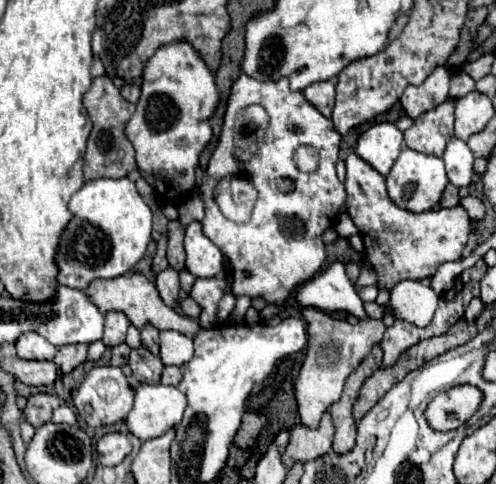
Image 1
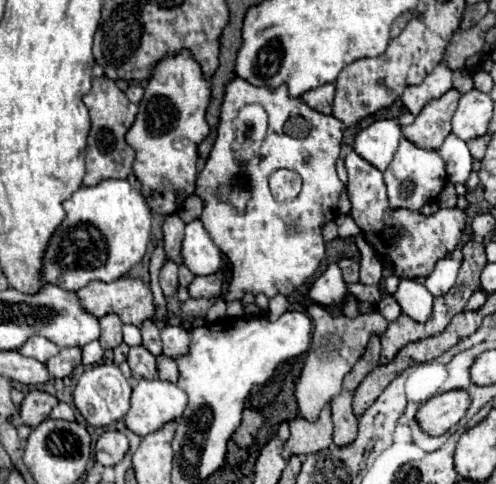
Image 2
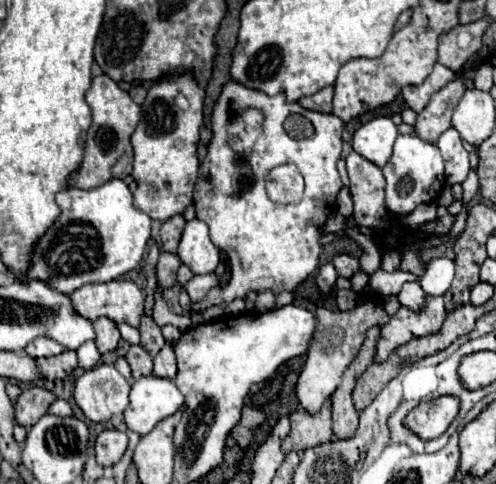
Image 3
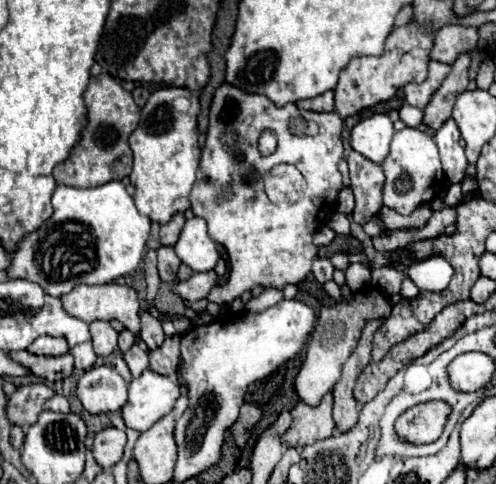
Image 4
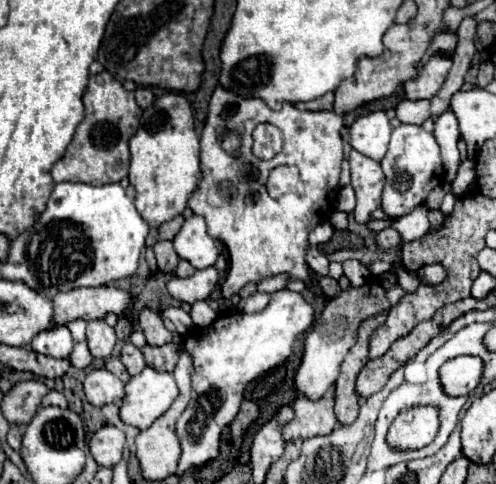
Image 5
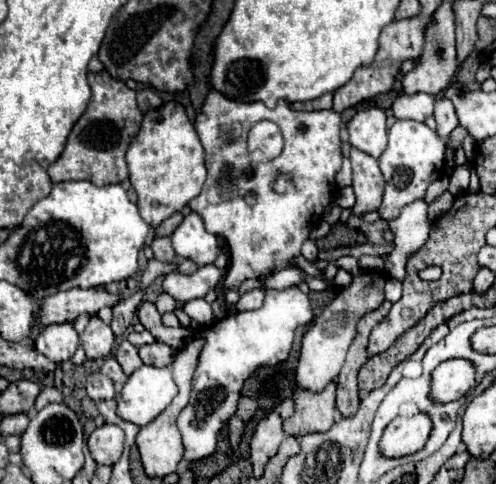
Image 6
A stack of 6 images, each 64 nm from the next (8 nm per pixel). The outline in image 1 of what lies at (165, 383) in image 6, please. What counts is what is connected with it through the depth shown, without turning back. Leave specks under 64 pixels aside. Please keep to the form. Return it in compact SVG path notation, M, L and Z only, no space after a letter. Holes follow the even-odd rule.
M140 384L136 388L134 408L126 416L128 430L144 440L162 436L168 428L180 424L186 408L186 396L174 388L164 384Z

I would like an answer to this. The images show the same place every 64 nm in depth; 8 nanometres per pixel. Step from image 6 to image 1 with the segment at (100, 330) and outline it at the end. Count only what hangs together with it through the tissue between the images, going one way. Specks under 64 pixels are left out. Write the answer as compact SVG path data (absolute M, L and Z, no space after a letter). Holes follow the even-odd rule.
M108 312L106 314L106 324L104 324L104 336L102 342L112 348L124 342L126 338L126 330L132 326L132 322L128 320L128 316L124 316L124 312Z

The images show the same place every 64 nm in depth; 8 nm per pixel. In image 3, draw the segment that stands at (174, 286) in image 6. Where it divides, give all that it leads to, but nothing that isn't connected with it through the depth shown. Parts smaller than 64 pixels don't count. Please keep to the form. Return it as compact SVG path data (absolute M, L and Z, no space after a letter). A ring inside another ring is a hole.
M204 274L204 276L194 276L188 284L186 284L186 292L190 296L190 300L202 300L208 290L216 288L218 286L218 278L216 274Z

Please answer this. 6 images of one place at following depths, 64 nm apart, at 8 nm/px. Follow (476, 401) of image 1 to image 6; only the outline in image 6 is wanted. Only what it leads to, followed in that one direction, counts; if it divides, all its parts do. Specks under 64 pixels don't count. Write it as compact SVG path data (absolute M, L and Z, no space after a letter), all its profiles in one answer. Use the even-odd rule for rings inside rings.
M418 412L414 416L394 418L380 440L380 450L384 456L400 458L418 452L428 442L432 432L432 420L428 414Z

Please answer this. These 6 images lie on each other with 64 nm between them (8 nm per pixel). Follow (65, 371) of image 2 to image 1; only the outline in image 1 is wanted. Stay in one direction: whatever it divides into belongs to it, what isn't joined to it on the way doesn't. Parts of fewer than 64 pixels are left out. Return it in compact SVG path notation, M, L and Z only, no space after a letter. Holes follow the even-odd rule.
M68 344L58 348L54 362L60 366L62 374L68 374L78 364L84 364L86 358L88 358L88 344Z

